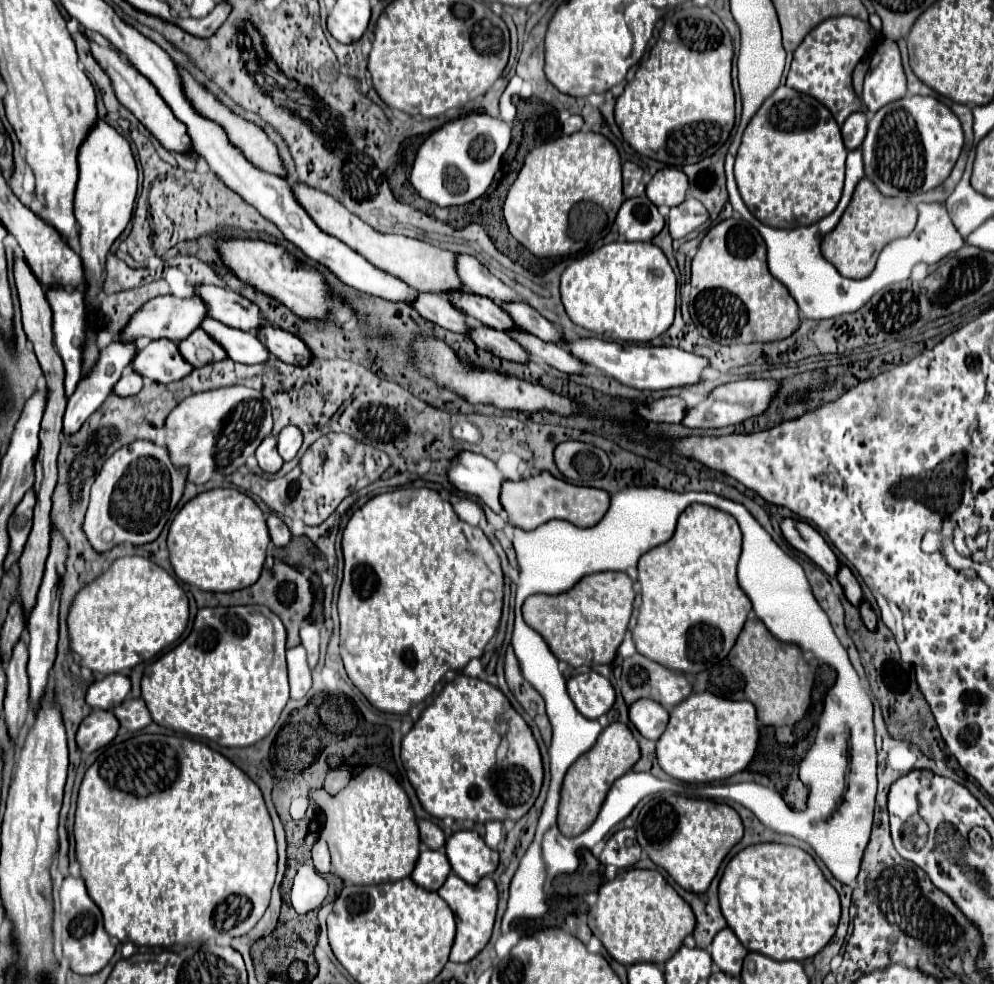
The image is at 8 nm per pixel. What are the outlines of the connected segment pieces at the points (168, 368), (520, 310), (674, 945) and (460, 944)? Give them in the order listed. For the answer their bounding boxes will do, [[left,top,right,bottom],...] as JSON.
[[134,339,196,383],[500,303,564,343],[588,869,694,965],[438,873,498,963]]

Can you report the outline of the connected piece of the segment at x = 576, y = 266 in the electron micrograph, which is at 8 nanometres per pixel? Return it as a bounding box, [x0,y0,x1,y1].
[560,241,676,343]

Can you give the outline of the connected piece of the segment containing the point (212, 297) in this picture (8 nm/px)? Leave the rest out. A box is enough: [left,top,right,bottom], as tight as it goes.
[198,285,262,331]

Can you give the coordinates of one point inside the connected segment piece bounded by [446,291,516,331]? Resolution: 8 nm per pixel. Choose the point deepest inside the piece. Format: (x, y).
(484, 310)

